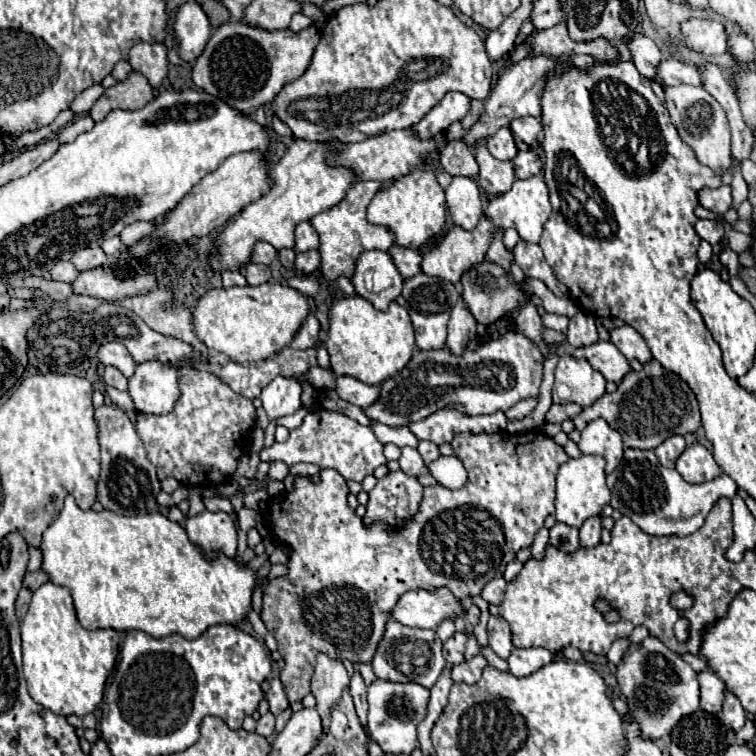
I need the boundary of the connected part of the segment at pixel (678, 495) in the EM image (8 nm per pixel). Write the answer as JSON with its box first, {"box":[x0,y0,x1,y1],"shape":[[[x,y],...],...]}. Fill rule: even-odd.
{"box":[607,448,737,536],"shape":[[[627,448],[621,464],[607,476],[607,486],[611,490],[611,506],[623,516],[631,518],[643,532],[653,536],[687,536],[703,526],[711,506],[717,498],[733,498],[737,492],[735,482],[721,474],[719,478],[703,484],[689,484],[681,478],[675,468],[665,468],[657,464],[653,450],[633,450]]]}

